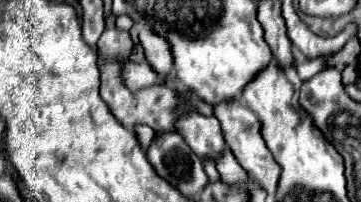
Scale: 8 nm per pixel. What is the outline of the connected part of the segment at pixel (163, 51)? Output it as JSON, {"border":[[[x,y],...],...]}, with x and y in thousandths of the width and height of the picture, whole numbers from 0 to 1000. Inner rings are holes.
{"border":[[[391,134],[385,203],[391,203],[391,233],[402,243],[402,292],[418,322],[418,342],[440,371],[463,371],[479,342],[479,282],[474,282],[468,213],[435,163],[413,153],[407,134]]]}

